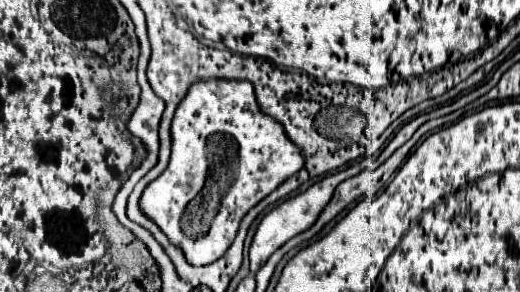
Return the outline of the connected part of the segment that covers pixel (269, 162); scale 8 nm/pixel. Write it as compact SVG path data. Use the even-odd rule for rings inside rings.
M208 81L192 85L172 121L172 157L168 169L152 181L142 195L142 211L150 215L168 235L170 243L178 245L192 265L206 265L226 253L242 217L268 193L272 193L286 177L302 169L302 155L296 145L284 135L284 129L264 113L260 113L254 97L254 87L248 81ZM212 197L222 197L216 217L204 235L196 235L196 223L202 223L202 207L212 207Z

